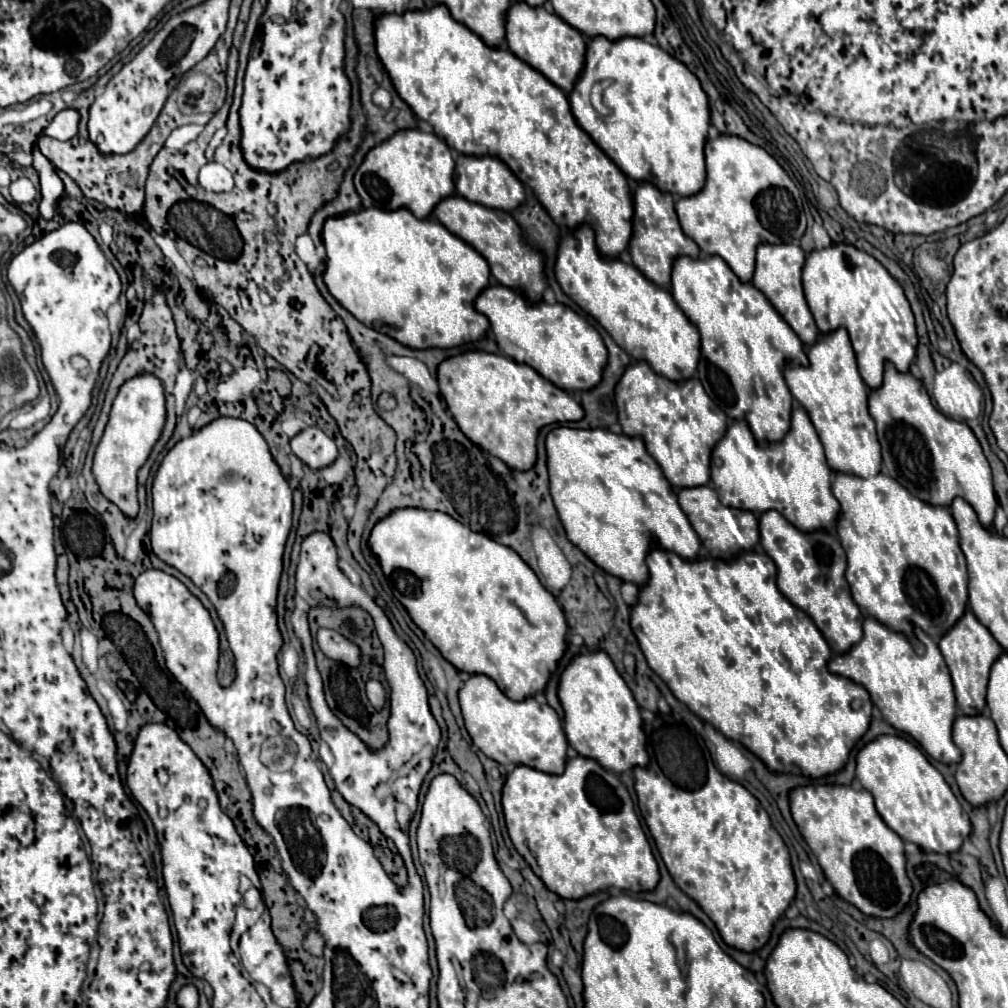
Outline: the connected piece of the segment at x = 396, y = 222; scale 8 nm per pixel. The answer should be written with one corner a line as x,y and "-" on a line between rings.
360,209
356,213
328,219
324,223
322,241
328,255
324,271
328,291
366,327
378,331
390,329
390,333
384,335
410,349
450,349
464,343
474,343
486,335
490,323
482,313
476,313
474,299
490,285
490,267
486,259
474,251
474,247
446,231
442,223
418,219
408,209

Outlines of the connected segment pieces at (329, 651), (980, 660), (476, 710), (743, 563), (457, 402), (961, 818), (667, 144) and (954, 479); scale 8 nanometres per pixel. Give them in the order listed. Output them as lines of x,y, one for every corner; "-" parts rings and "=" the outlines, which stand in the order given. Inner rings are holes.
320,629
316,641
328,659
338,661
346,667
360,667
360,663
362,663
360,647
354,645
352,641
348,641
344,635
340,635
332,629
=
972,611
964,613
964,617
940,639
938,647
946,659
946,665
952,675
960,713
962,715
980,715
986,707
986,685
988,685
990,667
1000,657
1002,647
990,635
990,631
986,631
986,627
982,627
982,623
978,623
978,619
972,615
=
472,675
460,689
460,707
464,725
472,743
490,759
506,765
526,765
548,775
562,775
566,769
568,741
560,725
558,713
540,703
536,697
524,701
510,701
496,683
486,675
=
654,549
650,551
648,559
648,571
650,571
650,581
640,589
638,603
632,607
632,631
638,637
640,649
644,651
648,665
652,671
656,671
670,691
674,693
676,699
680,699
692,713
696,713
702,721
714,725
726,739
742,743
746,749
750,749
758,759
764,761
764,765
772,773
788,773
788,775
804,775
812,779
820,779
826,775
832,775
836,771
842,771
848,763
850,751
854,745
860,741
860,737
868,731
870,721
872,721
872,701
868,691
862,685
852,683
846,677
834,675
828,671
826,663
830,661
830,645
814,625
814,621
794,607
780,591
776,585
776,565
766,553
742,553
732,561
722,561
722,559
698,559
698,561
684,561
676,553
666,553
664,549
-
854,701
860,701
860,707
854,709
=
468,351
438,367
438,385
460,431
514,471
528,471
536,459
538,431
552,423
580,421
580,403
564,389
542,379
532,367
504,355
=
882,735
868,743
856,759
856,779
872,793
876,811
904,841
934,853
954,853
962,847
964,837
970,835
972,825
962,811
952,789
944,777
928,763
928,759
910,741
=
594,37
588,43
584,73
570,93
570,105
580,127
632,181
650,179
650,183
658,183
658,187
662,187
662,191
670,191
670,195
694,195
694,191
700,191
702,183
706,183
704,145
710,127
708,95
704,93
698,77
660,47
636,37
624,37
614,43
606,37
-
602,79
612,81
603,93
604,104
611,110
608,117
596,113
590,103
590,89
=
886,363
884,371
884,383
880,389
870,391
868,399
868,409
872,419
876,421
876,431
878,431
878,441
882,445
882,459
884,459
884,473
890,475
894,481
902,483
914,497
922,499
924,503
934,503
940,507
948,507
952,499
962,497
966,503
970,503
980,519
980,523
986,529
992,529
994,515
996,515
996,495
994,495
994,485
992,485
992,471
990,465
982,453
982,447
972,433
972,429
962,423
948,419
942,415
934,405
930,395
926,393
924,385
916,381
910,373
900,373
892,363

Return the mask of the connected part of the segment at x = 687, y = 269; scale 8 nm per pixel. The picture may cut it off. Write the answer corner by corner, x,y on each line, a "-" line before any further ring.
716,255
704,259
678,257
674,261
672,271
672,297
700,333
702,357
696,371
696,379
702,383
710,399
730,419
744,419
758,443
782,441
790,429
792,413
792,393
784,381
784,367
788,363
810,365
798,335
794,335
790,325
778,315
778,311
774,311
774,307
762,295
762,291
758,291
752,283
742,283
726,265
726,261

